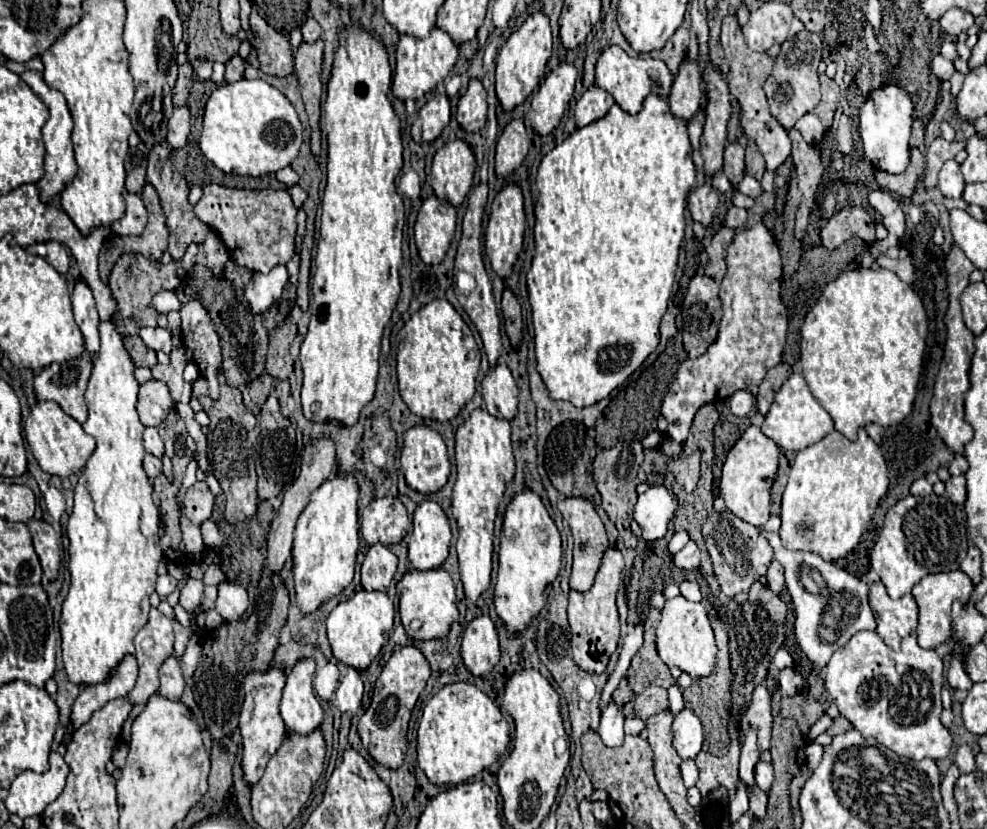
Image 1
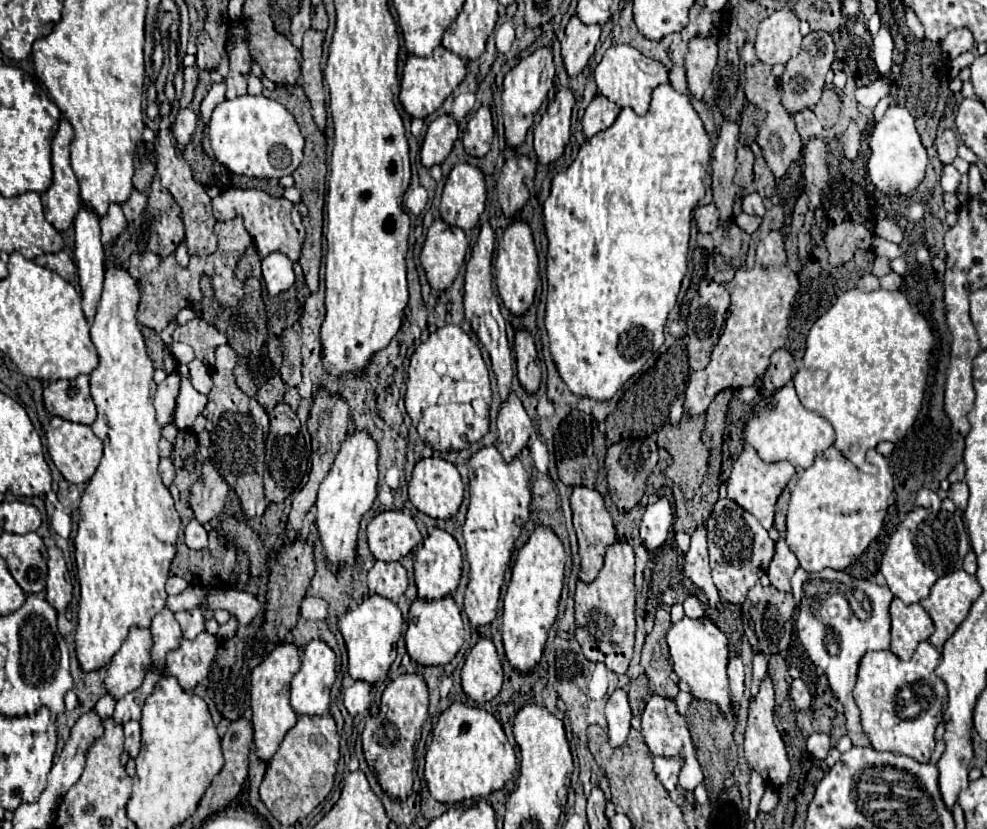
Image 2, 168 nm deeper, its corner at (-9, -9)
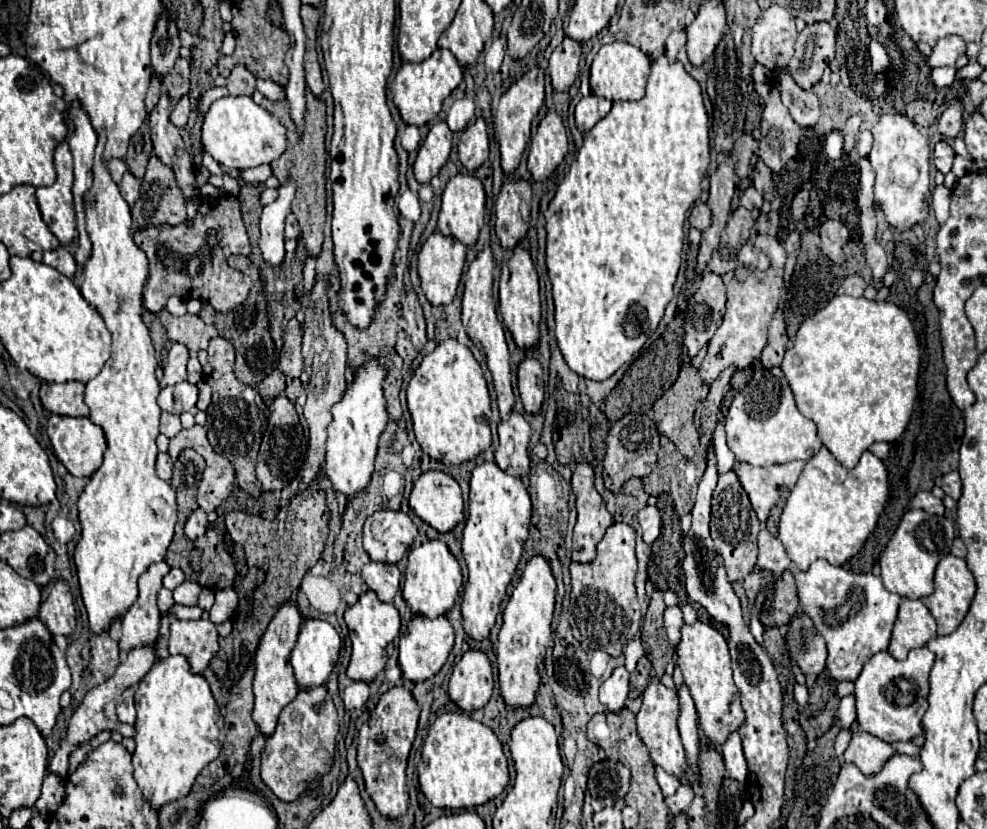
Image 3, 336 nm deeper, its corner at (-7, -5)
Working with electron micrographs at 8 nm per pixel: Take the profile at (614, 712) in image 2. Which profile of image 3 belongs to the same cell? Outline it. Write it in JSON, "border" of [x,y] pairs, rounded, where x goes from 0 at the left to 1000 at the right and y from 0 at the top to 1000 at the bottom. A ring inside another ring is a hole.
{"border":[[[624,805],[608,826],[608,848],[612,848],[616,858],[628,858],[632,853],[632,843],[636,841],[636,817],[638,812],[634,805]]]}

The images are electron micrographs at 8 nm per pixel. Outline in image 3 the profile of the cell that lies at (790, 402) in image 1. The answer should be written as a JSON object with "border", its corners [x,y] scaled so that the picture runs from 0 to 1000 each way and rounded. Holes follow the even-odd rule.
{"border":[[[790,443],[764,448],[758,464],[744,479],[734,503],[734,520],[736,534],[746,549],[746,559],[790,561],[806,554],[819,556],[833,539],[827,513],[809,496]]]}

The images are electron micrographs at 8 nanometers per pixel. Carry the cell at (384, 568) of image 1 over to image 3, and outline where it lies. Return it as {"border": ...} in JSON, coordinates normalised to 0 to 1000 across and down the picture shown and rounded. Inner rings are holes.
{"border":[[[375,677],[367,686],[367,698],[373,706],[373,710],[377,710],[383,718],[383,723],[391,727],[395,727],[401,713],[405,710],[405,689],[401,682]]]}

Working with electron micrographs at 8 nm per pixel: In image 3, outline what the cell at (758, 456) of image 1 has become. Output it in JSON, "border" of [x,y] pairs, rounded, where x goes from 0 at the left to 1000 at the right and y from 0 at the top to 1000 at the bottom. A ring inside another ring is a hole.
{"border":[[[800,556],[794,561],[764,563],[758,559],[746,559],[746,573],[756,590],[762,612],[774,631],[780,621],[780,614],[790,602],[794,590],[802,590],[815,566],[815,556]]]}

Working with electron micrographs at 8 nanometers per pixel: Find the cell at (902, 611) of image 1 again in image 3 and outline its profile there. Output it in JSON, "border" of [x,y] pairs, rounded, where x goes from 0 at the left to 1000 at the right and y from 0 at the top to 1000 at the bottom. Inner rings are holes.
{"border":[[[914,723],[900,788],[916,797],[922,783],[936,780],[944,768],[948,768],[948,749],[938,730],[934,725]]]}

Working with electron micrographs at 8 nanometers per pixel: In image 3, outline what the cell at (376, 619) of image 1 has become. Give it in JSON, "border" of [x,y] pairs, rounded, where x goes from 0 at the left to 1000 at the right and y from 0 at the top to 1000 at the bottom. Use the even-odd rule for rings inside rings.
{"border":[[[371,713],[365,718],[361,730],[351,735],[349,749],[353,754],[355,773],[357,773],[357,795],[355,795],[351,814],[359,821],[377,824],[381,819],[381,814],[387,812],[387,807],[397,788],[399,768],[405,764],[403,735],[397,727],[387,727],[379,713]]]}

